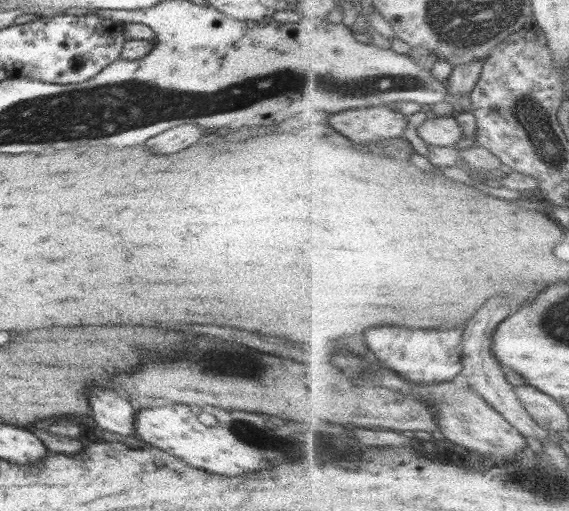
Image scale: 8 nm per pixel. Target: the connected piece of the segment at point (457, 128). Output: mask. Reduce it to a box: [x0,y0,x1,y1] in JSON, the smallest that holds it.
[418,117,465,147]

